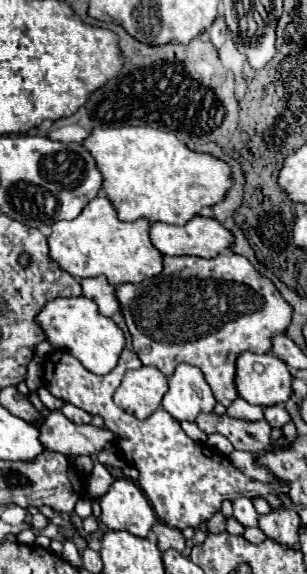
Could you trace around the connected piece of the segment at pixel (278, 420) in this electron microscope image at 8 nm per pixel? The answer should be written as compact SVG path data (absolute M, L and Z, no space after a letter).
M282 404L266 406L264 408L264 416L270 422L270 426L284 426L290 420L290 414L288 414L288 410Z

